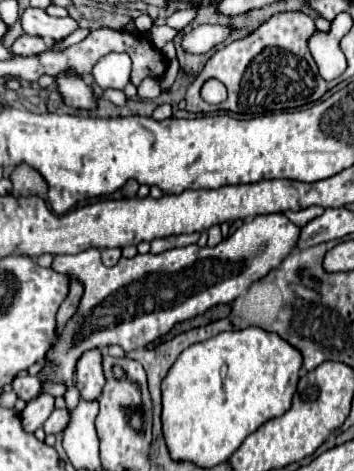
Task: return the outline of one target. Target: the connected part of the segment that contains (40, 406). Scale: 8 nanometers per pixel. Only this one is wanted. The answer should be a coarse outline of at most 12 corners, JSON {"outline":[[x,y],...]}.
{"outline":[[41,394],[21,412],[23,430],[33,434],[53,412],[53,396]]}

